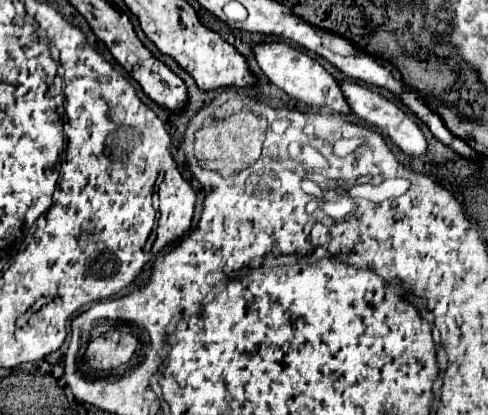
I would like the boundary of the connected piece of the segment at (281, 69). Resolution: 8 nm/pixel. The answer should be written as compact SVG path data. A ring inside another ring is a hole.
M281 40L259 42L251 50L253 50L255 60L257 60L259 68L263 70L263 74L275 86L285 90L291 98L301 100L313 108L333 108L337 114L351 114L351 108L347 106L337 80L319 64L319 60L311 58L309 54L305 54L305 52L301 52L301 50L297 50L291 44L281 42Z

